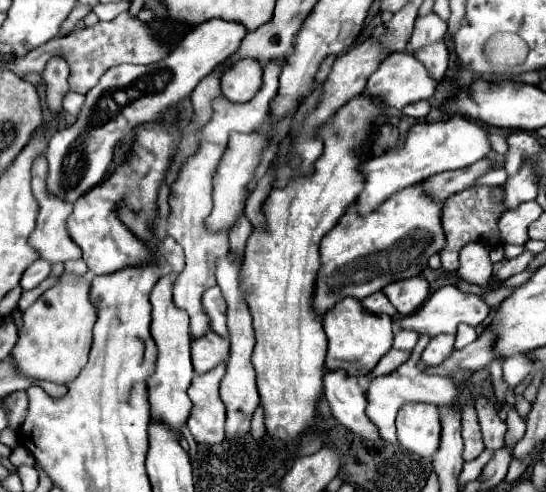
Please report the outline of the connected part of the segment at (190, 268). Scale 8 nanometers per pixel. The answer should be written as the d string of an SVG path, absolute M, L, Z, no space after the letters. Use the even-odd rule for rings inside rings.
M277 59L277 63L263 63L263 87L259 93L245 103L233 103L219 95L213 101L213 117L207 123L205 129L201 129L199 137L199 149L195 155L189 157L189 161L179 169L177 181L171 185L169 205L171 211L167 217L167 233L185 249L185 269L177 277L173 285L173 299L175 305L185 309L191 317L191 337L197 339L209 331L209 317L205 315L201 307L201 295L205 289L215 285L215 261L217 257L223 257L229 251L229 233L227 231L207 231L205 217L209 217L213 209L213 171L217 169L217 163L221 161L221 155L225 153L227 141L231 133L257 133L261 131L263 123L271 115L271 103L277 97L279 89L279 75L283 69L285 59Z

